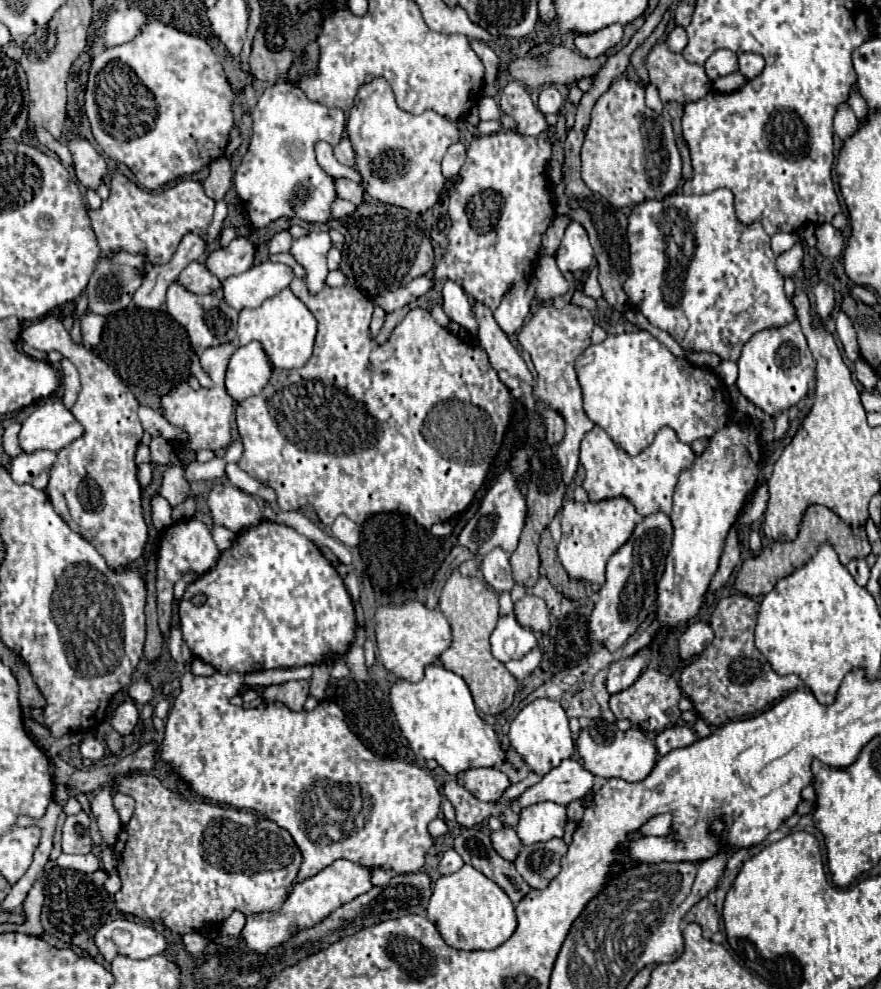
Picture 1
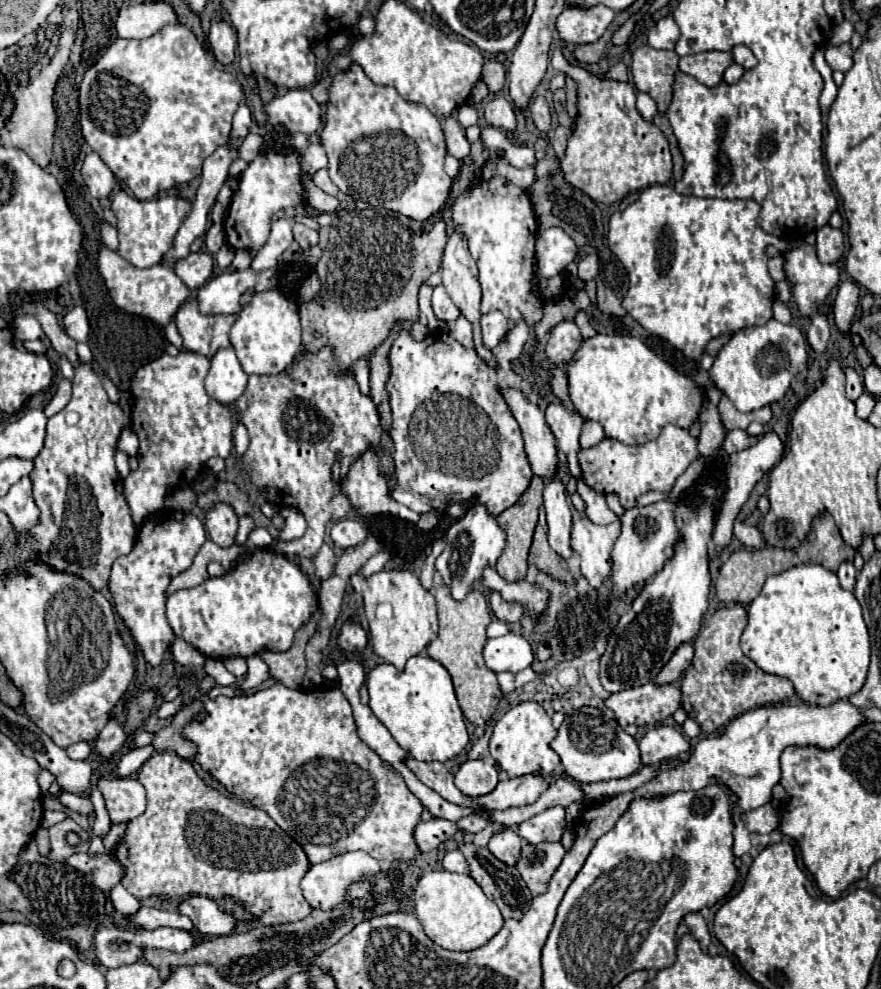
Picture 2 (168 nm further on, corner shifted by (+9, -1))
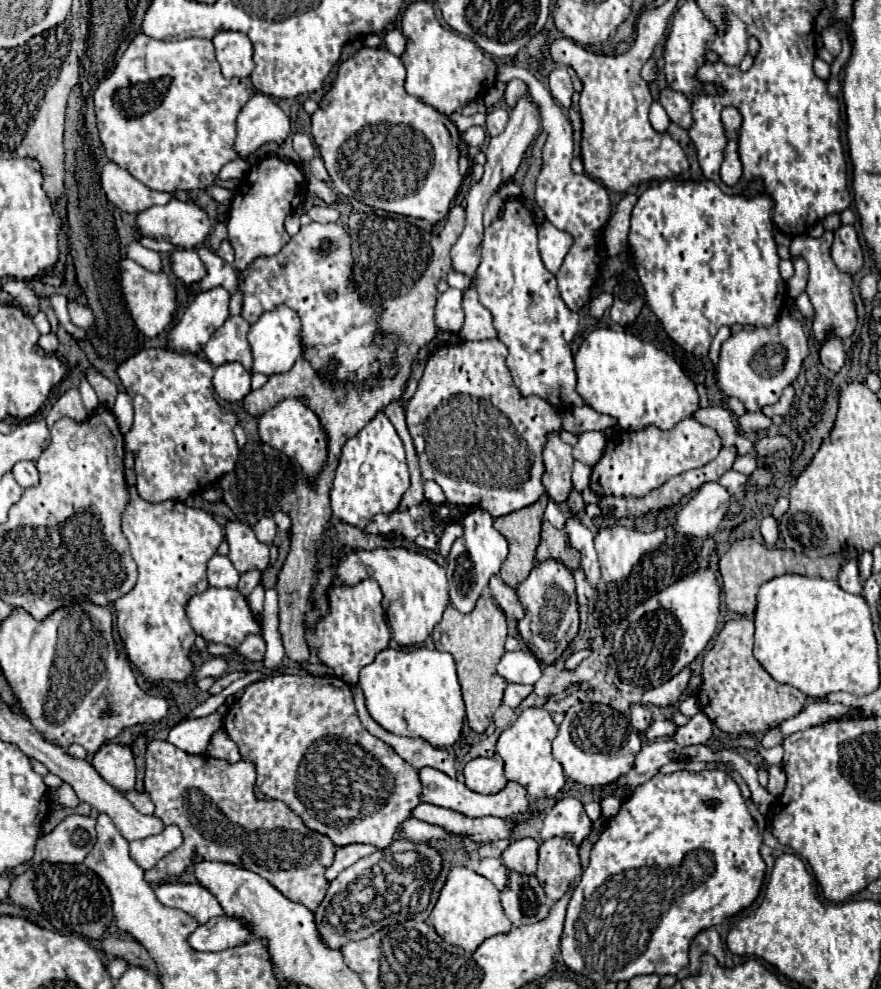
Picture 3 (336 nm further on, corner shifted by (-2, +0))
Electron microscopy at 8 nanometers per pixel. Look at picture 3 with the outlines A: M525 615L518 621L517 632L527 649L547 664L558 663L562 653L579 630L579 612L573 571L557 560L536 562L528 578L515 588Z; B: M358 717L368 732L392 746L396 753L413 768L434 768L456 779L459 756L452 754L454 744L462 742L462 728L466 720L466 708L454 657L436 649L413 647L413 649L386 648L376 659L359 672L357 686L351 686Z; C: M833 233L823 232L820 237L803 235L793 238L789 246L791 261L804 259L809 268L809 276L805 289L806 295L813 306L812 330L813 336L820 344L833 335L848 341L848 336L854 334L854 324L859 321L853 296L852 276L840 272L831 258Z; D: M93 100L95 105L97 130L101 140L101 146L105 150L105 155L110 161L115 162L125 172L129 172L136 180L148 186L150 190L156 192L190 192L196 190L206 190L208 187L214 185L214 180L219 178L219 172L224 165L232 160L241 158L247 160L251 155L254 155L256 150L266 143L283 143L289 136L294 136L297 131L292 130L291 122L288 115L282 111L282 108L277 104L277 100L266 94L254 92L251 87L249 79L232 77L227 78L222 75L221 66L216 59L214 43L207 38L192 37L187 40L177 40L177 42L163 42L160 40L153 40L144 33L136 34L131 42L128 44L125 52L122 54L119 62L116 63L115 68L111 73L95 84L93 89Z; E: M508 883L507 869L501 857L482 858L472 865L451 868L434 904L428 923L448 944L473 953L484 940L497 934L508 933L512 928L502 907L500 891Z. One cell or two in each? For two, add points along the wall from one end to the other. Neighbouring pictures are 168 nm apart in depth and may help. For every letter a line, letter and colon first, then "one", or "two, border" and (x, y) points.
A: one
B: two, border (358, 684), (367, 711), (385, 730), (409, 738), (422, 738), (434, 747), (451, 749)
C: one
D: two, border (254, 92), (239, 110), (235, 120), (235, 139), (232, 148), (239, 156)
E: two, border (472, 865), (472, 868), (477, 873), (489, 879), (499, 891)

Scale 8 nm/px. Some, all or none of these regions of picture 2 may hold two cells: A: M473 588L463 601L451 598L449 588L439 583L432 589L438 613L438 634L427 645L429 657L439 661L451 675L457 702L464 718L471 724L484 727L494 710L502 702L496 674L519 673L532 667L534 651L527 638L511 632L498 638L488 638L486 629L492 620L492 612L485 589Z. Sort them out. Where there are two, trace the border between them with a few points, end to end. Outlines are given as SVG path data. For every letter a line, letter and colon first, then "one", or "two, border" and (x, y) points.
A: two, border (488, 638), (481, 649), (481, 655), (484, 663), (496, 673)

